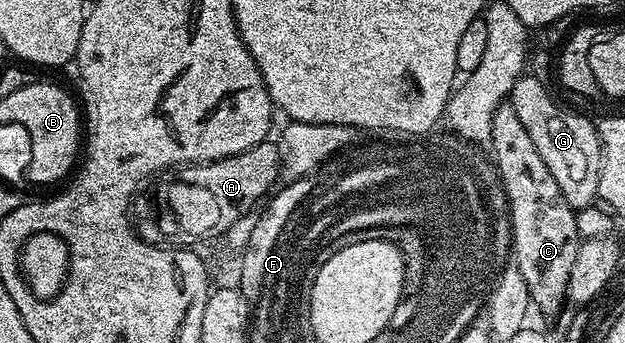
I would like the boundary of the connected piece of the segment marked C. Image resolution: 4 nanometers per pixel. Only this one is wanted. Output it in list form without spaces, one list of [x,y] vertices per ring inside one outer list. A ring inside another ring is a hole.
[[[509,101],[499,102],[494,110],[488,139],[489,146],[491,154],[489,157],[497,171],[501,193],[506,193],[506,206],[510,209],[510,242],[514,245],[513,265],[518,267],[520,276],[524,276],[524,284],[528,284],[531,303],[535,307],[539,306],[546,314],[558,314],[562,310],[562,305],[567,305],[568,302],[570,273],[572,264],[576,260],[580,241],[574,219],[575,211],[562,198],[562,192],[557,187],[556,180],[536,152],[532,139],[528,136],[528,132],[525,131],[516,110],[510,106]]]

